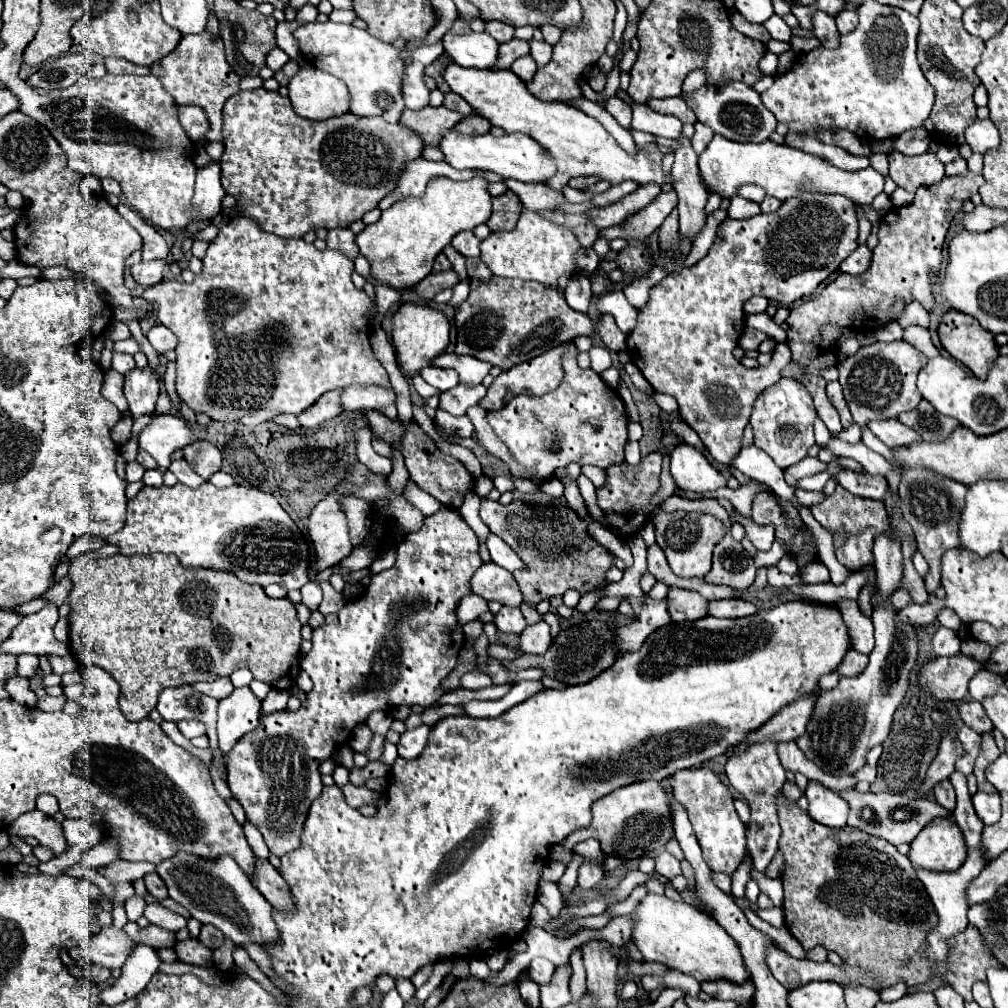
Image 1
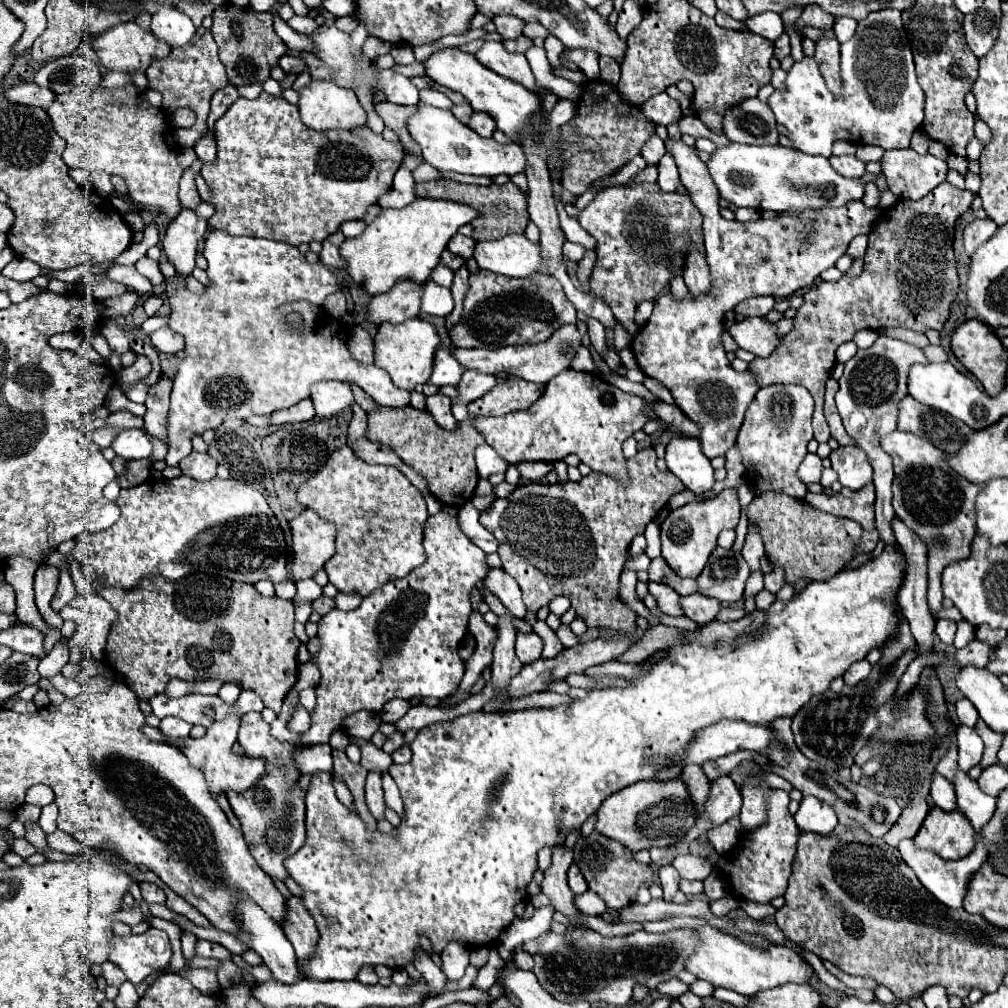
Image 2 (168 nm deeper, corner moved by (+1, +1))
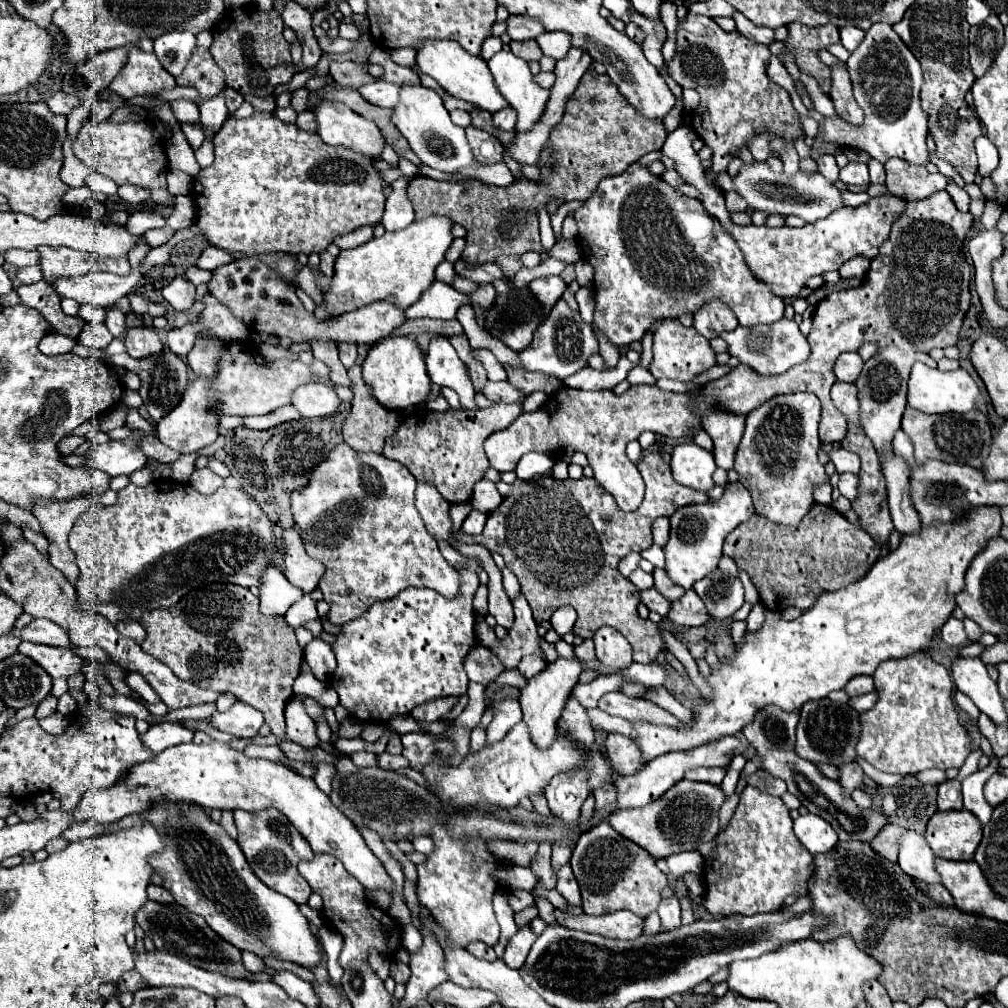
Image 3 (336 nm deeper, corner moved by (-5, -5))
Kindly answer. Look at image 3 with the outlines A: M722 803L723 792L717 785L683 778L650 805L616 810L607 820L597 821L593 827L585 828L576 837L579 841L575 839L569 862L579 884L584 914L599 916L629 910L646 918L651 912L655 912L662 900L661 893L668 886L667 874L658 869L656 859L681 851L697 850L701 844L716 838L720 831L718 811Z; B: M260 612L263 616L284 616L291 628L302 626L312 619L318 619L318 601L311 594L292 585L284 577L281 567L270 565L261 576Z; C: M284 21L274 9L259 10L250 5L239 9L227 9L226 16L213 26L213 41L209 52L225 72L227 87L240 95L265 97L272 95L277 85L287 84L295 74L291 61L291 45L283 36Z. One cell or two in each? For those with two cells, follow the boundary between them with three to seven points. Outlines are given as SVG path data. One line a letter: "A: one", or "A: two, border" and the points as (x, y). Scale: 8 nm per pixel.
A: two, border (605, 822), (608, 822), (620, 834), (644, 848), (655, 859)
B: two, border (304, 596), (298, 599), (284, 613), (284, 616)
C: one

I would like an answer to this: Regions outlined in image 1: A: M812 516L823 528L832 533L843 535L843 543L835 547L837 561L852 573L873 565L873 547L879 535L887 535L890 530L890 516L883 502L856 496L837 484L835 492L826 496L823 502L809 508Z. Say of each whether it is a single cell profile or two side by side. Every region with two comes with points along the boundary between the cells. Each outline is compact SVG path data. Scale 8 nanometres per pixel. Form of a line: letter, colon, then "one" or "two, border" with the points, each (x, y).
A: one

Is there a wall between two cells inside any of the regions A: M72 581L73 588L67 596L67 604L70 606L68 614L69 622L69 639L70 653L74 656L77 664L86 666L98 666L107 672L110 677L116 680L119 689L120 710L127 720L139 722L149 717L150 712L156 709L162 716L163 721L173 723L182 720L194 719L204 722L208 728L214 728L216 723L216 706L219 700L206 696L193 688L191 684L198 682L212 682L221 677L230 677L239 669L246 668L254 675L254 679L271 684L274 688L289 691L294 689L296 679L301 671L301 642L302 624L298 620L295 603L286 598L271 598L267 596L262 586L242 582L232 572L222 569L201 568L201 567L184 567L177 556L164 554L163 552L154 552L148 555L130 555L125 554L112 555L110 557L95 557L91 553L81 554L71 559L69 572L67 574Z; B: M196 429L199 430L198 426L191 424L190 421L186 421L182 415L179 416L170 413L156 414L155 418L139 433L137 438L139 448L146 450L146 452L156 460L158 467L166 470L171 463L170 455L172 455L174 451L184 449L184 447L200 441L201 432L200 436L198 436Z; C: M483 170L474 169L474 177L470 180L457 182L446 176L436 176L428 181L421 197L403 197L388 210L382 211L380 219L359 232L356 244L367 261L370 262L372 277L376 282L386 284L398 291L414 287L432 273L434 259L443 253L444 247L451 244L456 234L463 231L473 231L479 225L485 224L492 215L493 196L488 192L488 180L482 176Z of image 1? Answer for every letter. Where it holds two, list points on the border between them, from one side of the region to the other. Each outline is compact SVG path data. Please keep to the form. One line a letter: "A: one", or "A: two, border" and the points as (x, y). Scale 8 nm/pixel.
A: two, border (190, 685), (167, 687), (157, 697), (155, 708)
B: one
C: one

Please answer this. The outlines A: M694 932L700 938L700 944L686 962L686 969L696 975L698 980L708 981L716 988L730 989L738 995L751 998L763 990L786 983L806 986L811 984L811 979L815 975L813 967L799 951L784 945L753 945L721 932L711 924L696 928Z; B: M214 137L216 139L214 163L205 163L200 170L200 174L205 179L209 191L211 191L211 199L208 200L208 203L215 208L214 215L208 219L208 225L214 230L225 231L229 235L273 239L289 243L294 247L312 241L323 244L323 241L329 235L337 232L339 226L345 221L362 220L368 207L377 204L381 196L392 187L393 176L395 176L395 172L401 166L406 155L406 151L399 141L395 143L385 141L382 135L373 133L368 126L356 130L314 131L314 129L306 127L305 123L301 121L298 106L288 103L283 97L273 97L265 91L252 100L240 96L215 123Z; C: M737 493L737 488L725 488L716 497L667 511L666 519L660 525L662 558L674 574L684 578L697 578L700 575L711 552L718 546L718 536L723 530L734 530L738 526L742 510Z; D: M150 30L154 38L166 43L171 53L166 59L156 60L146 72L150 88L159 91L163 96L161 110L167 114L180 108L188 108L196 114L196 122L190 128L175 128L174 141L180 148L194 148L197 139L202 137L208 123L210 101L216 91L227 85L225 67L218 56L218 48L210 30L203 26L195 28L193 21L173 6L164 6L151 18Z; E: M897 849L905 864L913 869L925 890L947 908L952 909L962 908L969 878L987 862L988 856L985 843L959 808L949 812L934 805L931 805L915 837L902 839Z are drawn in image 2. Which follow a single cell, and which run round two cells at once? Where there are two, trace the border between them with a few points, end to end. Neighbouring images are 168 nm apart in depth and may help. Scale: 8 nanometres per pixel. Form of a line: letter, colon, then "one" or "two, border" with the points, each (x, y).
A: one
B: one
C: one
D: two, border (196, 29), (187, 42), (172, 50)
E: two, border (978, 836), (972, 851), (956, 859), (920, 848), (913, 838)

